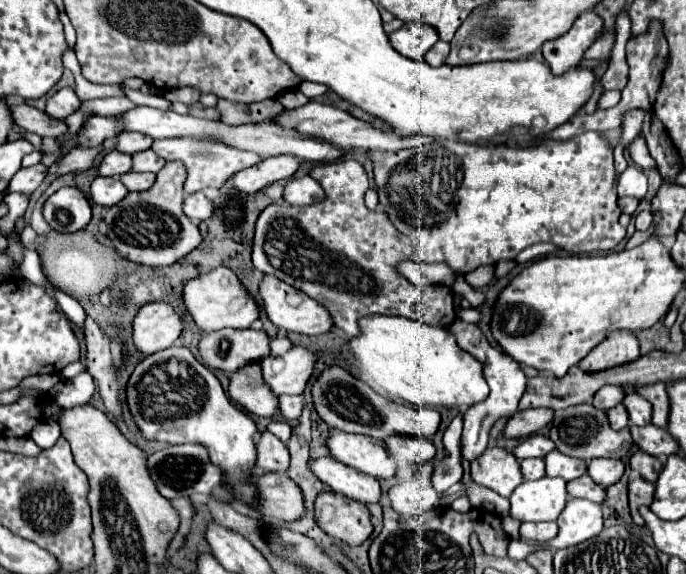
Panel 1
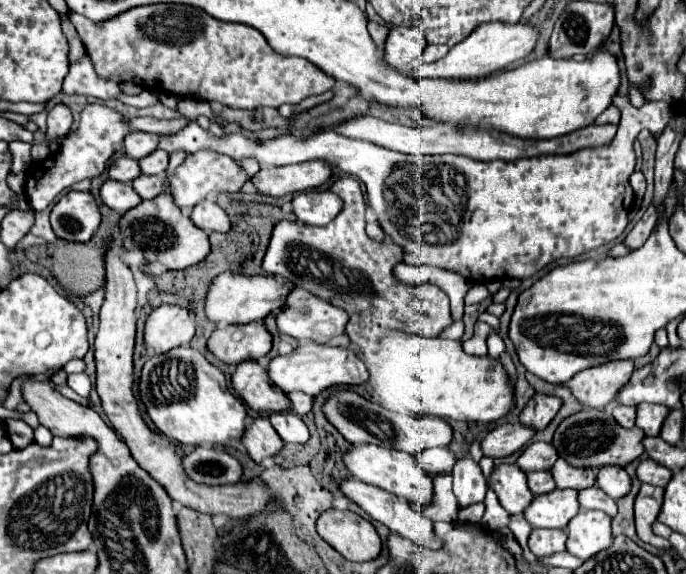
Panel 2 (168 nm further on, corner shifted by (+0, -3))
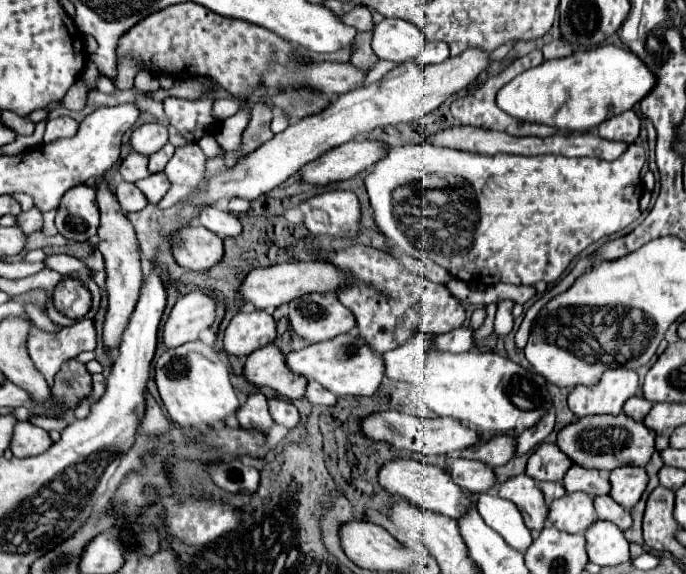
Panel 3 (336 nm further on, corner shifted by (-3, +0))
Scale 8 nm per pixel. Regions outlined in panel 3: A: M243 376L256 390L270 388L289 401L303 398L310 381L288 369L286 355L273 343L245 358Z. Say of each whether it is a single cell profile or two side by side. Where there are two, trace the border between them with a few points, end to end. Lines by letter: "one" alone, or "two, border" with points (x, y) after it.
A: one

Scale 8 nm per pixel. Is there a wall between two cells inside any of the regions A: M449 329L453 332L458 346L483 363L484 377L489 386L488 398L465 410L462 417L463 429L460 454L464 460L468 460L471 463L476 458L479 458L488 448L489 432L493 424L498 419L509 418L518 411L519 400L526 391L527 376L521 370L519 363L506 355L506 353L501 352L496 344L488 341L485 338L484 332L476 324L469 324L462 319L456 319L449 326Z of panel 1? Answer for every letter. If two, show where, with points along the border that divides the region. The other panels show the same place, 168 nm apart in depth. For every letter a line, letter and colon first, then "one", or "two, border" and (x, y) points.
A: one

